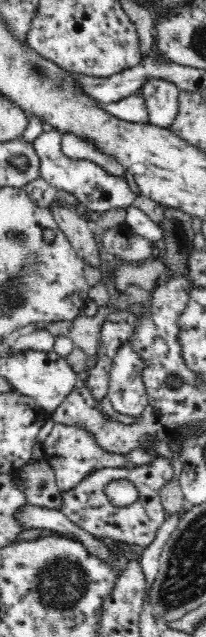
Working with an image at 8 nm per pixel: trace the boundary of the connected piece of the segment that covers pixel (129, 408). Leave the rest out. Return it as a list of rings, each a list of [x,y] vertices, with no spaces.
[[[129,341],[123,344],[112,366],[108,379],[108,396],[115,411],[121,415],[139,418],[147,405],[147,392],[143,385],[143,360],[131,348]]]

